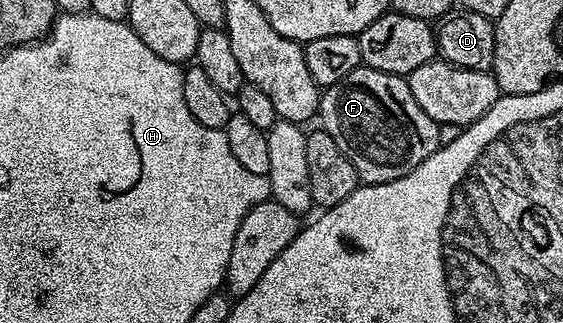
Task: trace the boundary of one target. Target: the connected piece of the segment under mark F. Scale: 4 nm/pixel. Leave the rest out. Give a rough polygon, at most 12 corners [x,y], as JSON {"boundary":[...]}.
{"boundary":[[362,67],[321,94],[319,125],[367,185],[439,147],[408,80]]}

